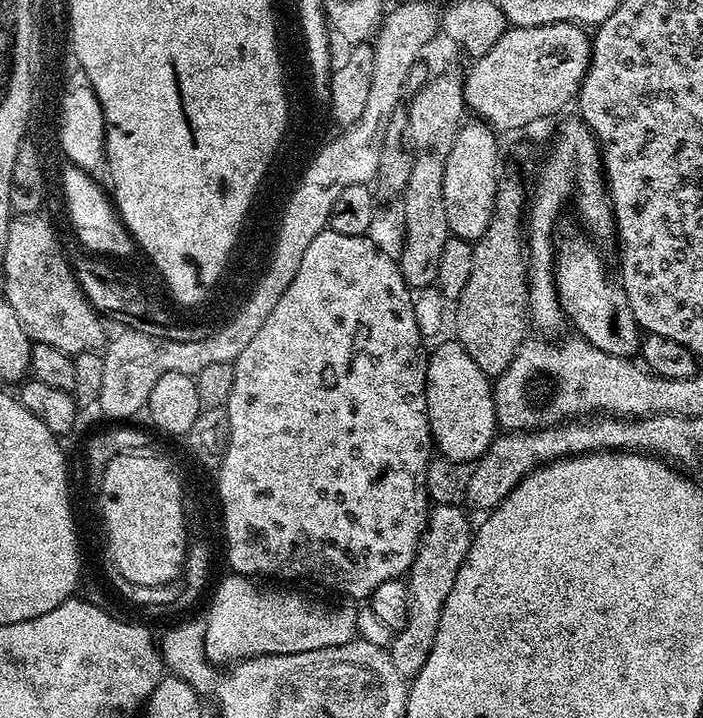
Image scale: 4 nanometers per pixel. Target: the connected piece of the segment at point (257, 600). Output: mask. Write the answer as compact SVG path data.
M239 574L228 577L216 588L212 605L208 608L208 620L204 626L204 652L208 660L217 666L231 666L251 656L277 656L278 654L298 654L306 650L322 650L330 646L342 646L357 639L356 612L352 608L335 608L296 592L283 592L280 588L259 588L255 579Z

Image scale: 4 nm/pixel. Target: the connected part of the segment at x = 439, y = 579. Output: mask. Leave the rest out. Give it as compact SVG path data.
M442 504L433 507L428 513L428 526L420 538L420 549L411 568L406 573L408 585L408 621L404 628L395 633L390 645L394 670L405 678L411 678L426 666L426 658L430 658L430 650L434 646L434 638L438 634L438 622L442 618L442 606L446 606L446 598L450 590L454 590L454 582L458 578L458 570L464 564L466 554L472 545L474 524L468 521L463 507Z

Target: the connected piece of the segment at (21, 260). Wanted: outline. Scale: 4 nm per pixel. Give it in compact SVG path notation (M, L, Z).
M16 218L8 227L4 268L4 290L10 307L18 314L22 326L37 344L58 346L58 350L69 354L95 352L101 345L101 323L96 309L84 296L72 265L62 247L61 237L56 237L52 228L36 228L35 219Z

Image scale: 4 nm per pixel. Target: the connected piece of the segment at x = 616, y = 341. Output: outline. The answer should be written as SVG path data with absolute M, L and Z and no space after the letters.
M572 236L569 240L559 241L554 252L554 275L556 278L556 292L560 296L560 309L564 311L567 323L573 324L577 328L579 335L590 342L598 350L606 350L606 354L615 356L635 357L640 350L642 339L642 329L636 323L634 310L630 310L630 302L626 298L624 289L619 283L608 277L608 272L604 269L604 260L600 257L600 252L587 240L589 237Z

